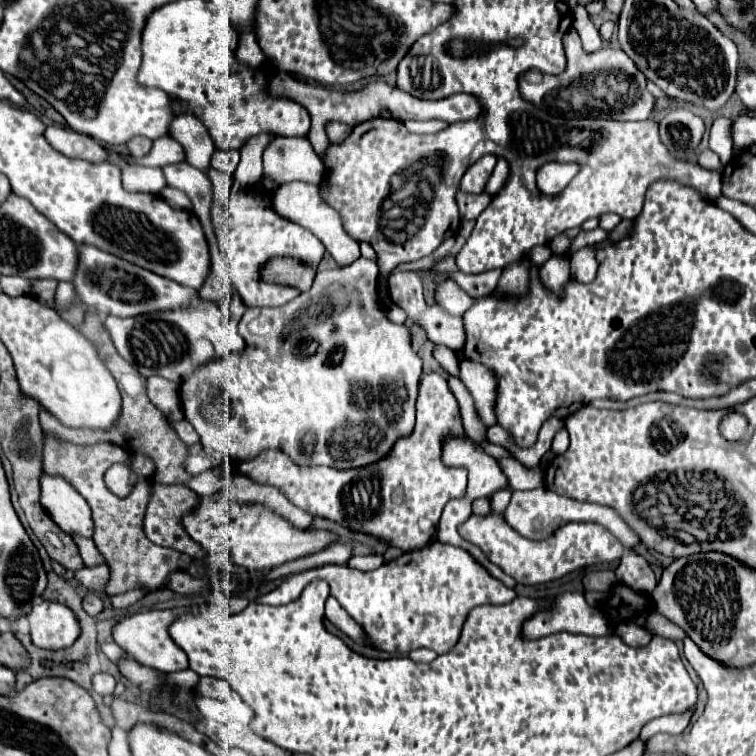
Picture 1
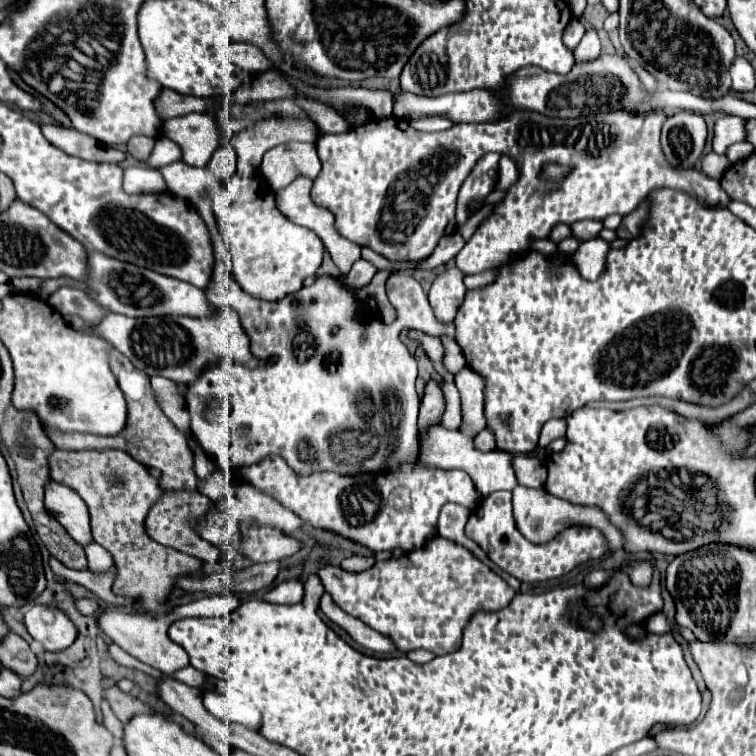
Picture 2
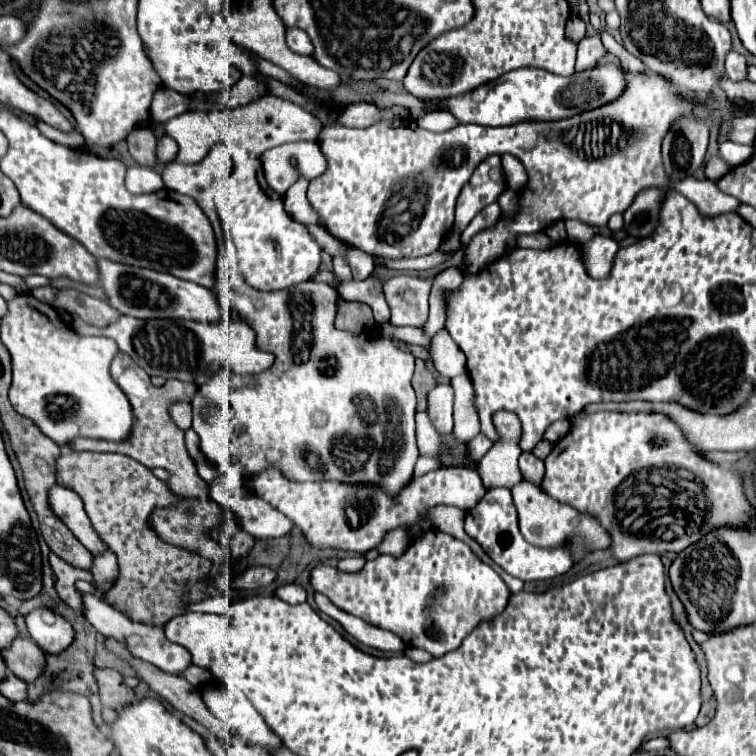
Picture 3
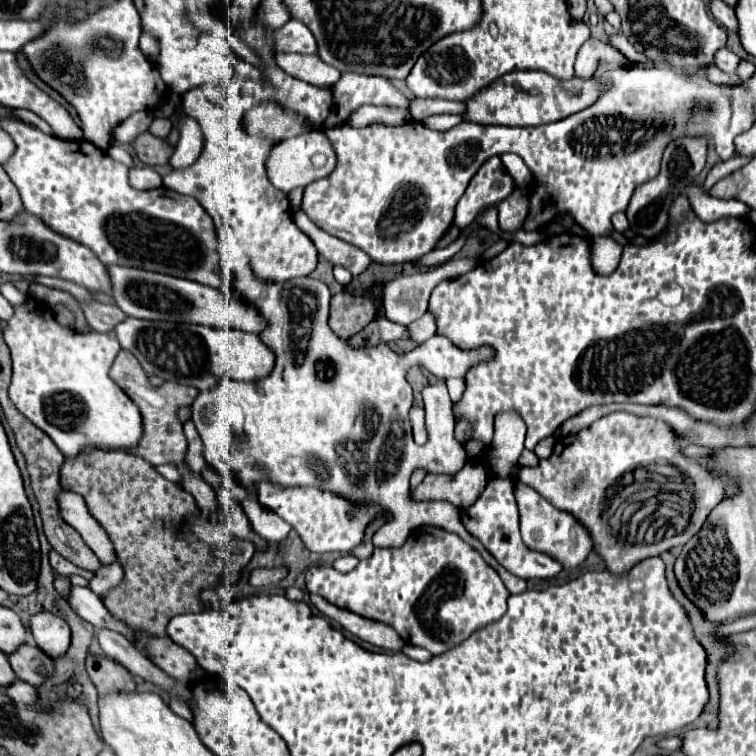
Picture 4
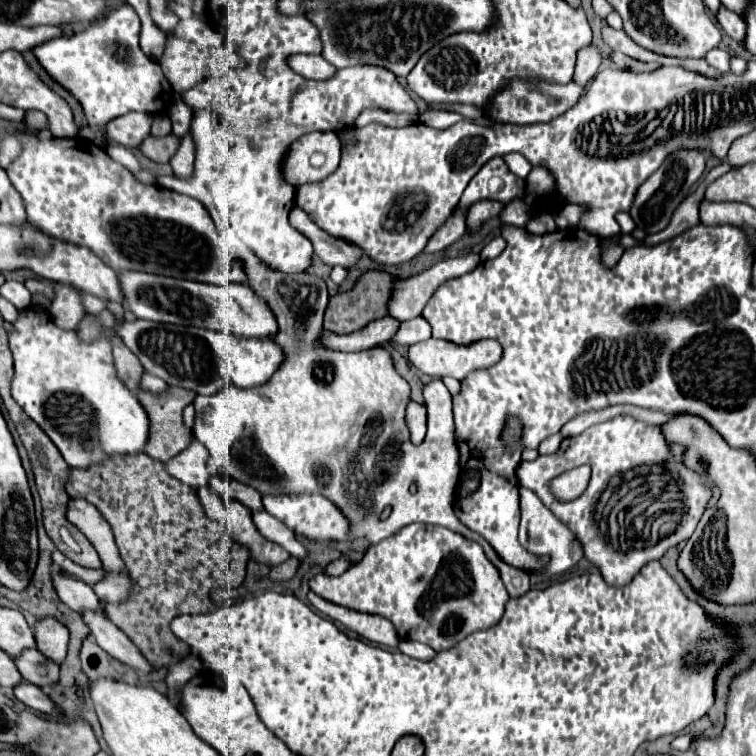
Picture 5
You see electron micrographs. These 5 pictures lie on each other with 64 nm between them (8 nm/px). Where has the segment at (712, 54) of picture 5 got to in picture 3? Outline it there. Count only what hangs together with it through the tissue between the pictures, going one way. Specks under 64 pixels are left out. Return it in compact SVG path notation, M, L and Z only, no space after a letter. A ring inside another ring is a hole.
M730 52L726 56L726 76L732 80L732 82L742 82L746 80L746 58L740 56L738 52Z

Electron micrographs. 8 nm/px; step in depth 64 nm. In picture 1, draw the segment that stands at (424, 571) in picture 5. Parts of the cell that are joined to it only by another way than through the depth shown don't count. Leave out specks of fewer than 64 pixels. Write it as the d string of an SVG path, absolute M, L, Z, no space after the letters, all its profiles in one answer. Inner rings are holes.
M432 542L420 550L404 552L372 572L326 564L289 575L278 588L258 596L256 602L270 606L288 604L296 600L314 578L328 582L330 594L362 626L366 646L404 656L418 648L430 648L438 654L452 650L460 638L462 624L474 606L504 604L516 596L512 588L490 578L466 550Z

